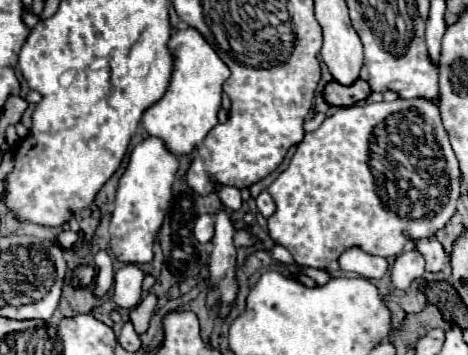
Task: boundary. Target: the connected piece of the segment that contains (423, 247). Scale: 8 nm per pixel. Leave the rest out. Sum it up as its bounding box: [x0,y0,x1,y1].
[416,240,450,272]

